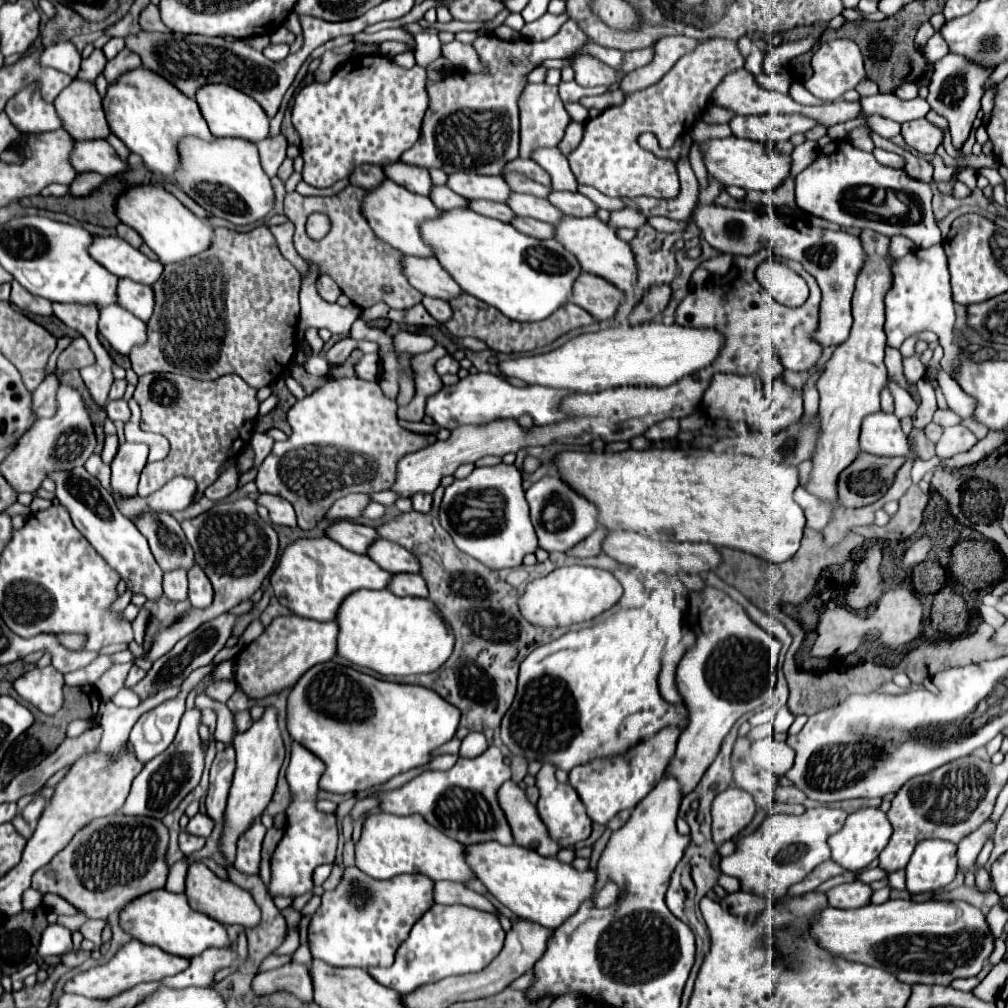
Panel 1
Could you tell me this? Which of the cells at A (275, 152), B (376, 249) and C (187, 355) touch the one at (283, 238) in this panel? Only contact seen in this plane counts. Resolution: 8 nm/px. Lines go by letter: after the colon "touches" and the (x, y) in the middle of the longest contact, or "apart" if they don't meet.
A: apart
B: touches (293, 242)
C: touches (281, 254)

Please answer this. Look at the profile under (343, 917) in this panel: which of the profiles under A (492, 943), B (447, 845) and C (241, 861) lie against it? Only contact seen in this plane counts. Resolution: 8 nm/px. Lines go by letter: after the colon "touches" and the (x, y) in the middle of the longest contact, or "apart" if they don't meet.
A: touches (403, 942)
B: touches (393, 876)
C: apart

